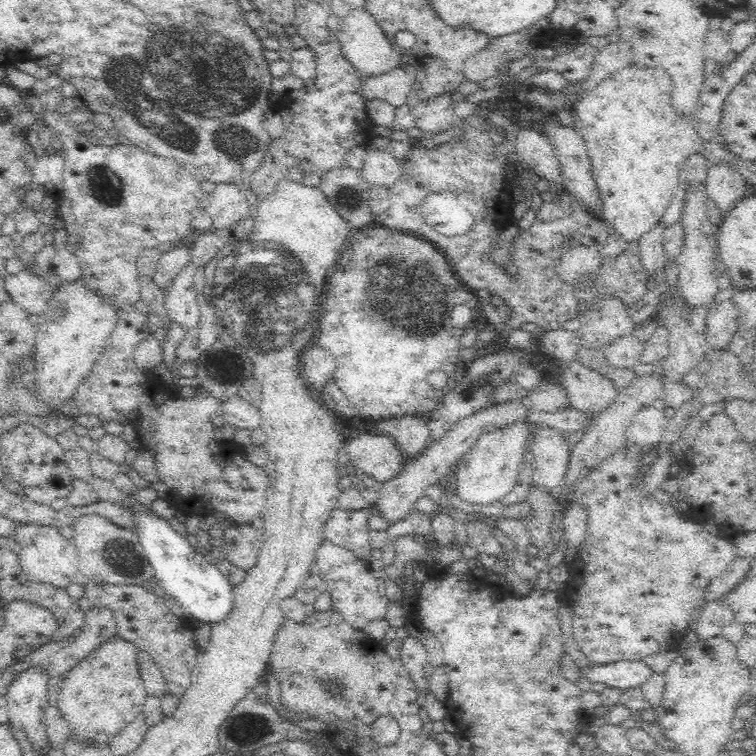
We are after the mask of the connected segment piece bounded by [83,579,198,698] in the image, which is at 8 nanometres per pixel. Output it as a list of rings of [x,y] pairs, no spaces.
[[[90,579],[83,586],[83,591],[95,607],[106,607],[112,611],[118,635],[150,654],[163,671],[167,693],[180,698],[191,685],[192,667],[198,654],[194,636],[188,630],[185,618],[168,609],[158,592],[146,591],[142,585],[112,585],[110,582]]]

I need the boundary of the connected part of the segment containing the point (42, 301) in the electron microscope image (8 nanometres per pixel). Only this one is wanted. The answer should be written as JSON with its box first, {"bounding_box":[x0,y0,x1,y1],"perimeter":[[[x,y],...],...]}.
{"bounding_box":[4,270,54,317],"perimeter":[[[28,270],[20,271],[15,275],[7,274],[4,277],[4,289],[18,306],[28,314],[38,317],[45,311],[54,292],[48,280]]]}

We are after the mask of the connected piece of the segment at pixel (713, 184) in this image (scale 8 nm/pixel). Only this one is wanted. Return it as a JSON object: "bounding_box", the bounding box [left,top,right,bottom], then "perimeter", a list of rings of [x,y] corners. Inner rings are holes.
{"bounding_box":[704,165,749,216],"perimeter":[[[710,165],[704,185],[710,206],[718,208],[722,216],[726,216],[738,200],[749,195],[744,175],[724,165]]]}

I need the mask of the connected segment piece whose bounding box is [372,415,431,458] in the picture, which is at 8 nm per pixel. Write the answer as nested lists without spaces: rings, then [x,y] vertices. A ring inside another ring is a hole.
[[[402,416],[394,422],[372,422],[376,430],[387,432],[406,458],[424,452],[430,442],[428,419],[424,417]]]

